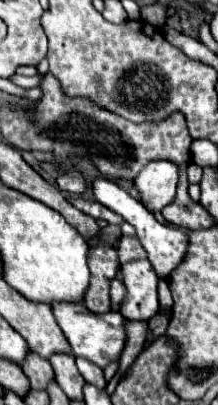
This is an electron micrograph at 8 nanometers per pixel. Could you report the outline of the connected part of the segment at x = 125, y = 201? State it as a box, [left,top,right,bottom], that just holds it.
[92,178,186,280]

